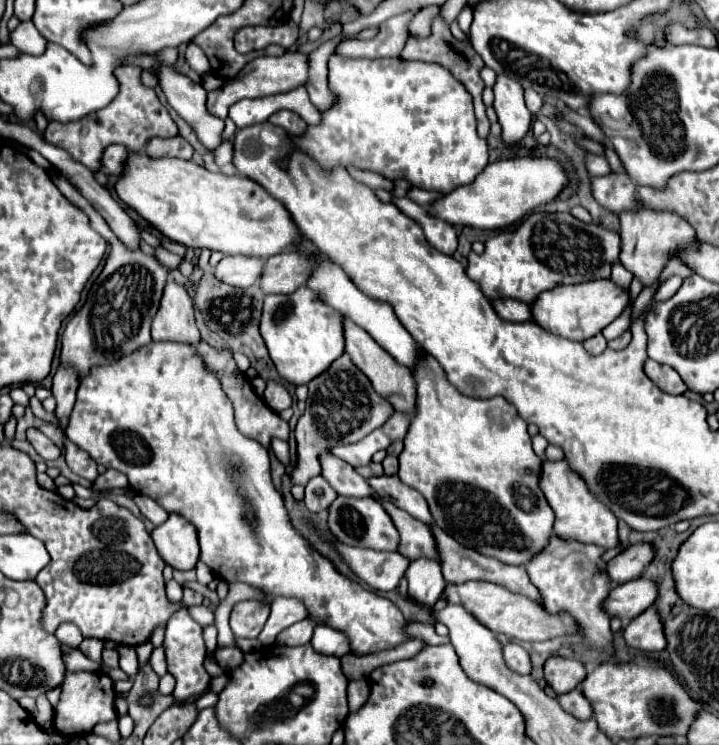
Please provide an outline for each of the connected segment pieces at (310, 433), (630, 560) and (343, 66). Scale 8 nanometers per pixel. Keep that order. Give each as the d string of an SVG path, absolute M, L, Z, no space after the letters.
M343 353L333 365L309 381L307 409L297 421L297 465L291 473L293 485L307 485L315 475L321 475L319 455L329 451L337 443L357 443L371 431L381 427L393 415L393 405L375 393L369 379L351 363L349 355Z
M637 543L637 547L627 547L623 553L619 553L615 559L609 561L609 577L615 583L625 583L631 579L637 579L641 571L649 565L649 559L653 557L653 547L649 543Z
M331 55L331 59L329 59L329 89L333 89L333 93L339 95L339 101L335 103L335 107L321 115L323 117L321 125L307 127L307 135L293 137L297 147L301 147L309 155L313 155L327 169L335 167L335 165L347 167L351 163L355 167L371 169L371 171L375 171L375 173L379 173L387 179L405 177L407 181L411 181L419 189L449 193L449 191L457 189L459 185L471 183L487 165L487 141L477 135L477 119L475 119L475 113L473 113L473 99L471 99L469 91L465 87L461 87L461 83L441 65L423 63L423 61L405 61L405 59L365 59L365 57L349 59L349 57L343 57L343 55Z

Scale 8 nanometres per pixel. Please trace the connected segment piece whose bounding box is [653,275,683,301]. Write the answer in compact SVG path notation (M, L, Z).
M669 277L665 283L661 283L661 287L659 287L659 291L655 293L655 299L653 301L663 301L663 299L667 299L667 297L671 297L679 287L681 287L681 283L683 283L683 279L681 277Z

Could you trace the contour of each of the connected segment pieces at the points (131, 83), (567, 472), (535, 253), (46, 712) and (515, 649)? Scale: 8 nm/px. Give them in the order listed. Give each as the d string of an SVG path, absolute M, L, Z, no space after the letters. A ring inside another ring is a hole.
M121 65L117 67L115 77L119 81L119 93L107 107L91 113L85 121L77 121L77 123L73 121L73 123L63 125L57 121L49 121L47 133L43 135L49 143L69 151L73 159L81 161L91 171L101 171L101 151L105 151L105 147L113 143L121 143L131 149L137 149L137 147L145 147L145 143L153 137L169 139L177 135L177 125L169 117L167 109L159 103L155 91L141 85L139 67Z
M543 459L539 487L549 507L555 513L555 523L553 523L555 535L563 539L577 539L583 543L595 543L605 549L613 549L619 543L617 517L589 491L587 483L577 475L577 471L569 467L569 463L565 463L565 459L561 461Z
M531 213L515 233L501 233L485 241L485 253L471 253L467 275L481 285L487 299L517 299L531 305L539 293L561 283L609 279L613 261L619 259L621 239L617 231L583 223L571 213Z
M46 694L37 699L37 711L39 711L39 713L37 713L37 723L39 723L39 725L43 725L43 723L53 715L53 707L51 707L51 703L47 701Z
M509 643L509 645L505 645L503 653L505 653L505 661L507 661L509 669L513 669L513 671L517 671L517 673L521 673L521 675L529 675L529 673L531 673L529 653L527 653L521 645Z

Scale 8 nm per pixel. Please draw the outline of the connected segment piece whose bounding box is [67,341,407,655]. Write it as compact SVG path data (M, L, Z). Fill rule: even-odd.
M153 341L145 347L141 347L141 351L133 351L133 355L125 355L125 359L119 359L117 363L111 363L109 367L93 367L93 371L89 371L89 375L85 375L85 379L81 379L79 391L77 391L77 401L75 407L71 411L69 417L69 425L67 425L67 437L79 445L83 451L87 451L99 465L105 465L107 469L117 469L121 473L127 475L131 489L135 489L137 493L143 493L147 497L151 497L153 501L157 501L165 511L169 513L177 513L183 519L187 519L191 525L195 525L197 529L197 537L199 537L199 545L201 545L201 561L207 563L217 577L225 579L227 583L233 581L245 581L249 585L261 587L263 591L269 593L269 597L265 599L267 603L271 603L277 595L291 595L291 597L299 597L303 599L309 617L319 621L321 625L329 625L335 627L343 633L349 635L351 639L351 651L357 655L367 655L367 653L375 653L375 651L383 651L395 645L401 645L407 641L407 635L403 631L405 627L405 619L401 615L401 611L385 597L363 589L359 583L353 583L351 579L343 577L329 559L321 557L317 551L313 551L307 541L291 527L283 499L279 495L279 491L273 487L271 475L269 475L269 453L265 447L261 447L257 441L241 435L241 431L235 425L233 419L233 403L229 403L229 397L225 395L225 391L221 389L221 383L215 375L215 371L211 371L205 361L203 355L199 355L199 351L193 345L183 345L183 343L171 343L171 341Z

